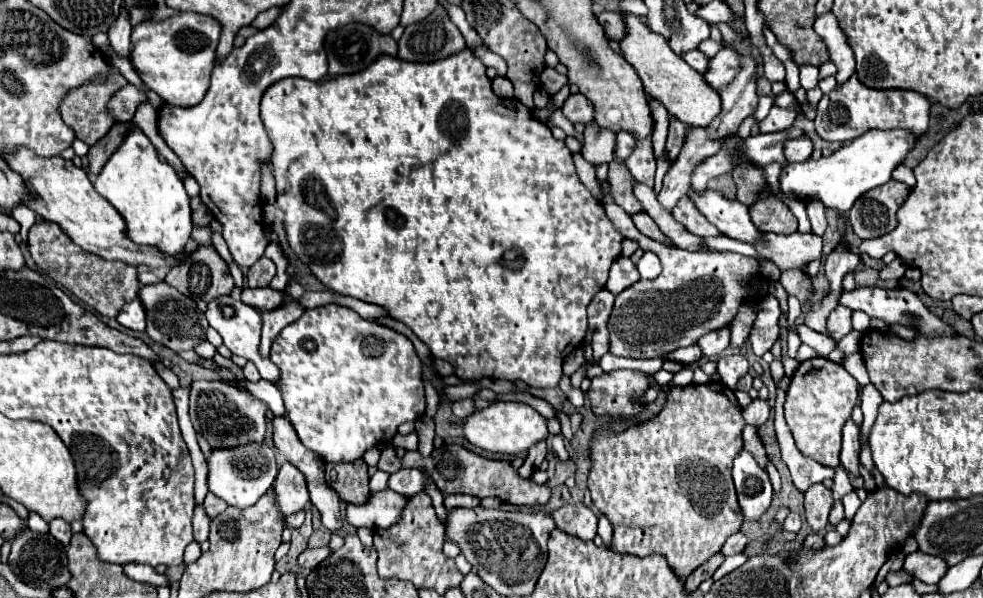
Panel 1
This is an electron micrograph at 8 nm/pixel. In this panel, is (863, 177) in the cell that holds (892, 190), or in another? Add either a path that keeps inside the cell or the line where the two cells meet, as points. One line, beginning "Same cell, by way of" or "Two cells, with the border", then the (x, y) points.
Two cells, with the border (848, 215), (849, 211), (854, 207), (855, 201), (861, 195), (866, 194), (867, 191), (875, 187), (883, 186), (893, 177)

